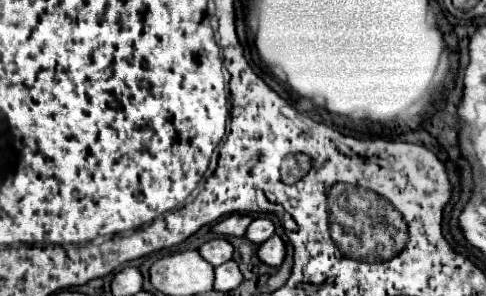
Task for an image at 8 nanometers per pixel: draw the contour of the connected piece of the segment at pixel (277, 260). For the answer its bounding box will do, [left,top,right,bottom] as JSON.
[258,235,286,267]

